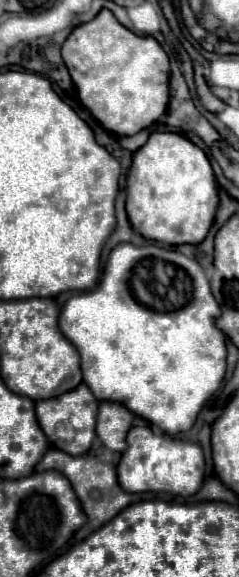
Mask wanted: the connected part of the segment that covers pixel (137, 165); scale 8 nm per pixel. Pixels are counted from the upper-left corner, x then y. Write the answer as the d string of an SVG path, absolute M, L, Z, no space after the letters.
M152 133L148 143L134 153L126 177L126 213L144 239L178 245L202 243L218 207L218 187L206 153L178 133Z

